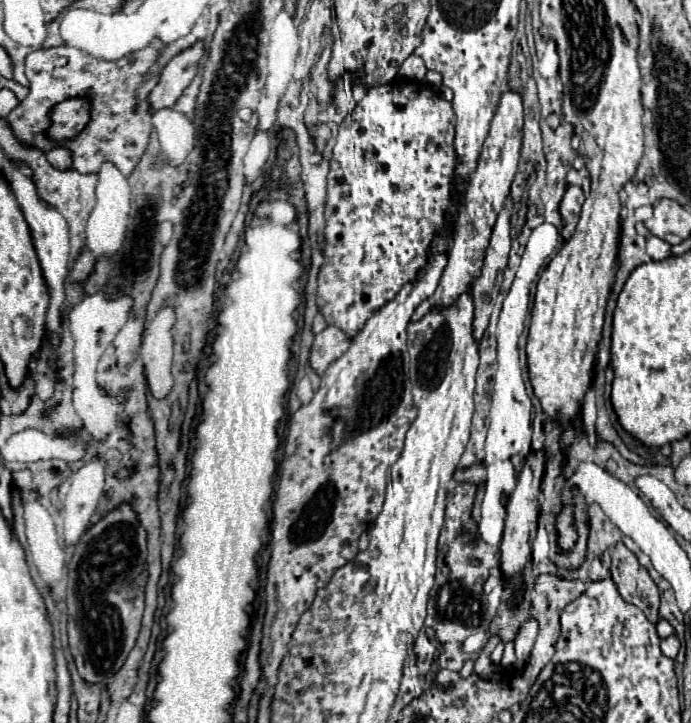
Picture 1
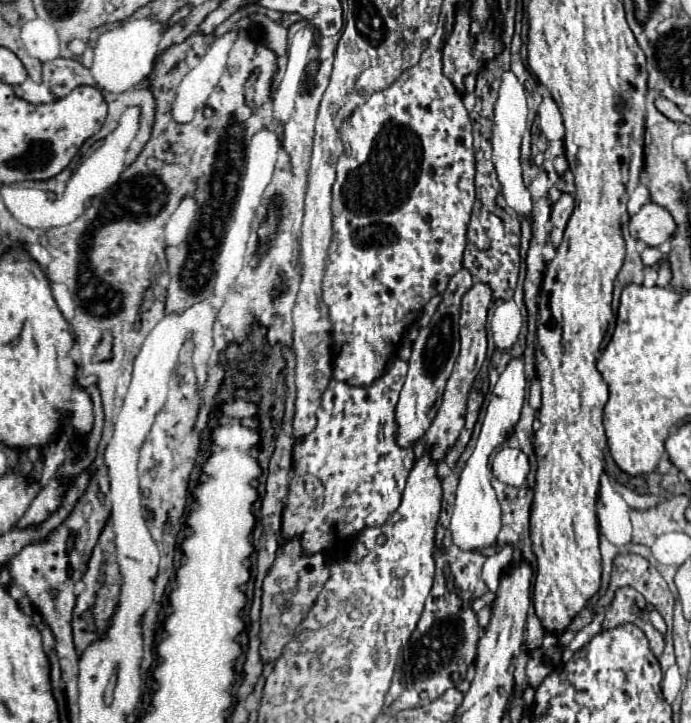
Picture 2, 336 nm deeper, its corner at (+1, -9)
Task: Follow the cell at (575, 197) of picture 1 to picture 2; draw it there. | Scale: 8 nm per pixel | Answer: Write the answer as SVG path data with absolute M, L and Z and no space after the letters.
M563 193L561 199L557 203L553 203L553 207L551 207L551 225L553 225L551 243L555 247L559 247L559 243L561 243L561 237L563 237L563 231L565 231L565 225L569 221L571 213L573 213L573 197Z

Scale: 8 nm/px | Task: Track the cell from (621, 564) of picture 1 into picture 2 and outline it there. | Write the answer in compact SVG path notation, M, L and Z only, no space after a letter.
M617 589L615 599L611 601L609 611L605 615L603 629L613 629L623 623L635 623L639 629L643 629L643 633L649 639L651 651L659 657L663 653L665 641L663 635L651 625L649 617L645 617L645 611L647 611L647 601L645 597L641 597L641 593L637 593L635 589Z

